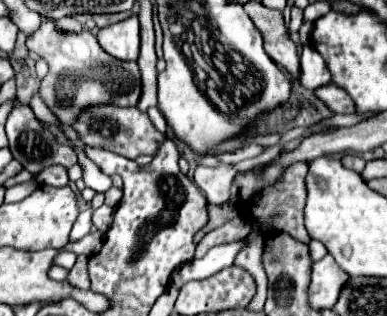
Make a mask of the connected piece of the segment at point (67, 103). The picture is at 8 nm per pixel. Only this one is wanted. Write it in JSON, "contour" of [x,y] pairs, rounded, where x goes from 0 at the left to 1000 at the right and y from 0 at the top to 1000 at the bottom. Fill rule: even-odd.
{"contour":[[[109,57],[103,95],[67,127],[67,146],[124,196],[124,241],[103,266],[103,310],[155,373],[155,386],[186,392],[217,348],[238,335],[351,335],[362,310],[357,203],[289,184],[264,158],[233,95],[212,95],[207,108],[155,101],[140,63]]]}

